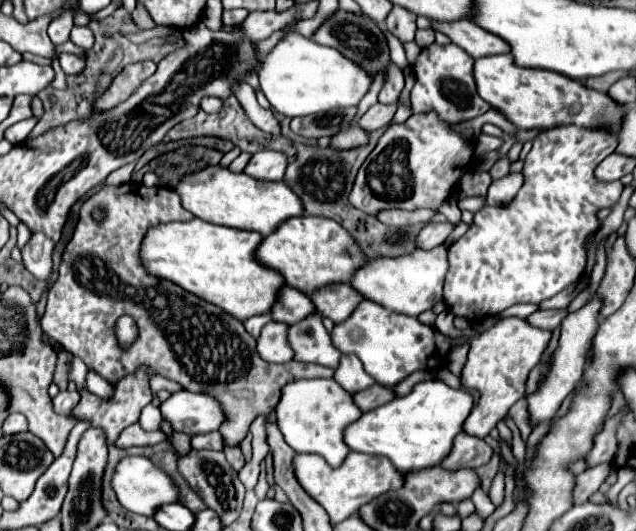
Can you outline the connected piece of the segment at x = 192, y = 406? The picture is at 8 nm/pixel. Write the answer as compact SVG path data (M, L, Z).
M191 391L173 393L167 401L161 403L161 413L165 419L169 419L175 431L189 437L197 433L219 431L227 419L217 399Z

